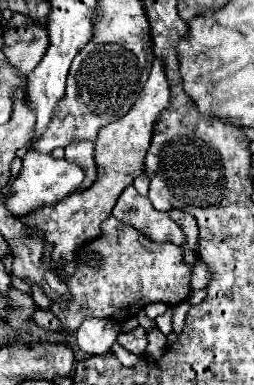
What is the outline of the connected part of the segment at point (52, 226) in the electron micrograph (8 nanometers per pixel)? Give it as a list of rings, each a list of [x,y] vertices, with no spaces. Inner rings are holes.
[[[154,59],[150,77],[138,95],[132,109],[120,117],[118,121],[102,127],[98,131],[98,139],[94,143],[94,159],[98,165],[98,177],[94,185],[82,193],[72,193],[68,199],[62,199],[56,203],[56,207],[40,209],[28,217],[24,217],[24,223],[42,229],[46,241],[52,245],[52,263],[56,263],[58,269],[64,269],[66,275],[74,273],[74,251],[84,245],[90,239],[96,239],[100,235],[100,225],[104,219],[110,217],[112,207],[116,205],[120,193],[132,185],[132,181],[144,171],[144,155],[148,153],[150,139],[152,139],[152,127],[160,113],[170,103],[170,87],[164,75],[164,63],[162,59]]]

